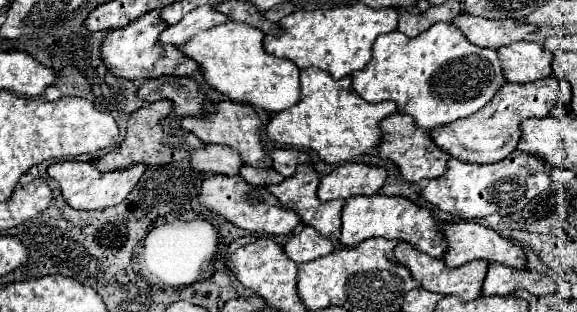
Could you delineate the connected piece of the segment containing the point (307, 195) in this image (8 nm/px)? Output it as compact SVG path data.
M302 163L302 165L298 165L298 169L296 169L296 173L294 173L292 177L284 179L280 185L268 185L266 189L268 189L284 207L292 209L292 211L300 217L300 221L302 221L304 225L310 225L310 227L314 227L320 235L330 237L330 235L334 235L334 233L340 231L340 225L342 225L342 223L340 223L340 211L342 211L344 201L338 199L338 201L320 203L318 197L316 197L316 187L318 187L318 183L320 183L320 177L318 177L318 173L314 171L314 167Z

